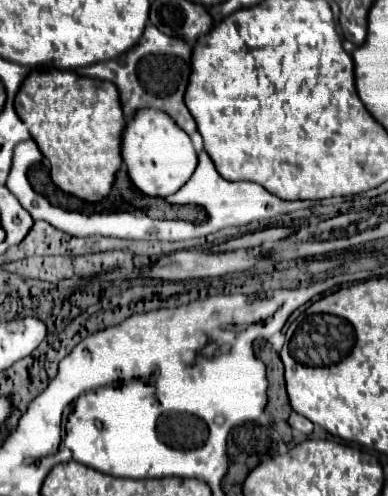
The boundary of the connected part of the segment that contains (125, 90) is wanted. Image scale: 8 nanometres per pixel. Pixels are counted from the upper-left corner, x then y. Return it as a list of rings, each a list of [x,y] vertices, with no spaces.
[[[148,24],[140,42],[134,44],[132,50],[124,52],[124,56],[118,56],[116,60],[92,64],[88,68],[76,68],[74,72],[80,76],[90,76],[116,84],[126,118],[130,118],[140,108],[152,106],[168,112],[176,120],[176,124],[184,128],[184,132],[194,134],[196,122],[184,104],[184,90],[190,76],[190,56],[192,56],[192,48],[188,46],[188,42],[176,40],[172,36],[164,36],[158,28],[152,28],[152,24]]]

